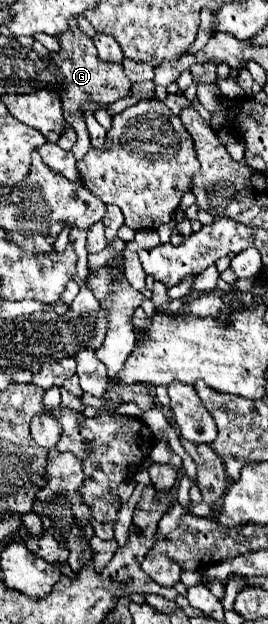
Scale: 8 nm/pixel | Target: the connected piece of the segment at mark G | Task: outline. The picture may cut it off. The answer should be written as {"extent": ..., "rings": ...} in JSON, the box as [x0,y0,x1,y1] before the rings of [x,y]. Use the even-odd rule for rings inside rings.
{"extent":[60,18,132,160],"rings":[[[76,18],[70,20],[70,34],[62,34],[60,36],[60,102],[62,102],[62,112],[64,118],[68,120],[70,126],[76,128],[76,144],[72,146],[72,154],[76,160],[82,160],[88,152],[90,146],[90,138],[88,138],[88,130],[84,124],[84,116],[82,110],[78,106],[94,100],[100,104],[110,104],[112,100],[122,100],[132,96],[132,82],[126,78],[122,64],[112,64],[112,62],[104,62],[98,58],[96,46],[92,42],[92,38],[88,38],[76,24]]]}

